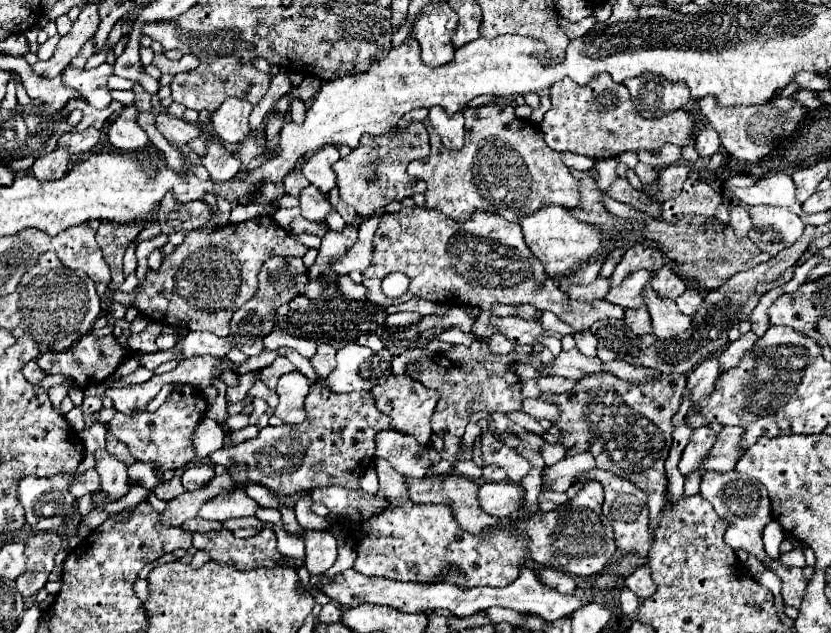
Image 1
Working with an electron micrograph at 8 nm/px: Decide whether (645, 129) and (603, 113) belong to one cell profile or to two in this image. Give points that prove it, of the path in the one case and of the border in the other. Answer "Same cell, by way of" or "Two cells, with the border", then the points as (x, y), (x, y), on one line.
Same cell, by way of (643, 124), (628, 122), (617, 124)

